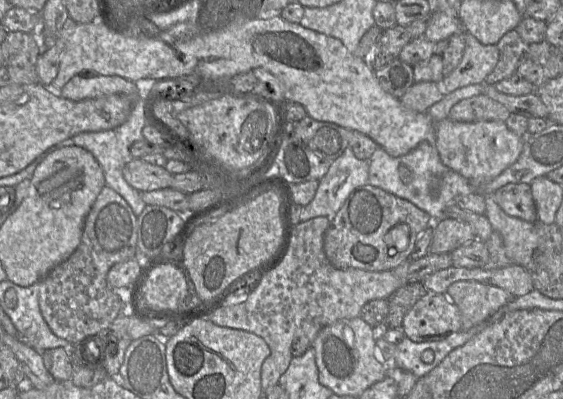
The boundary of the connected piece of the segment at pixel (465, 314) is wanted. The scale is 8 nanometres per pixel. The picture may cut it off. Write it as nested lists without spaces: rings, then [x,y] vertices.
[[[477,281],[454,282],[446,295],[460,311],[461,330],[469,330],[489,319],[515,298],[504,289]]]

